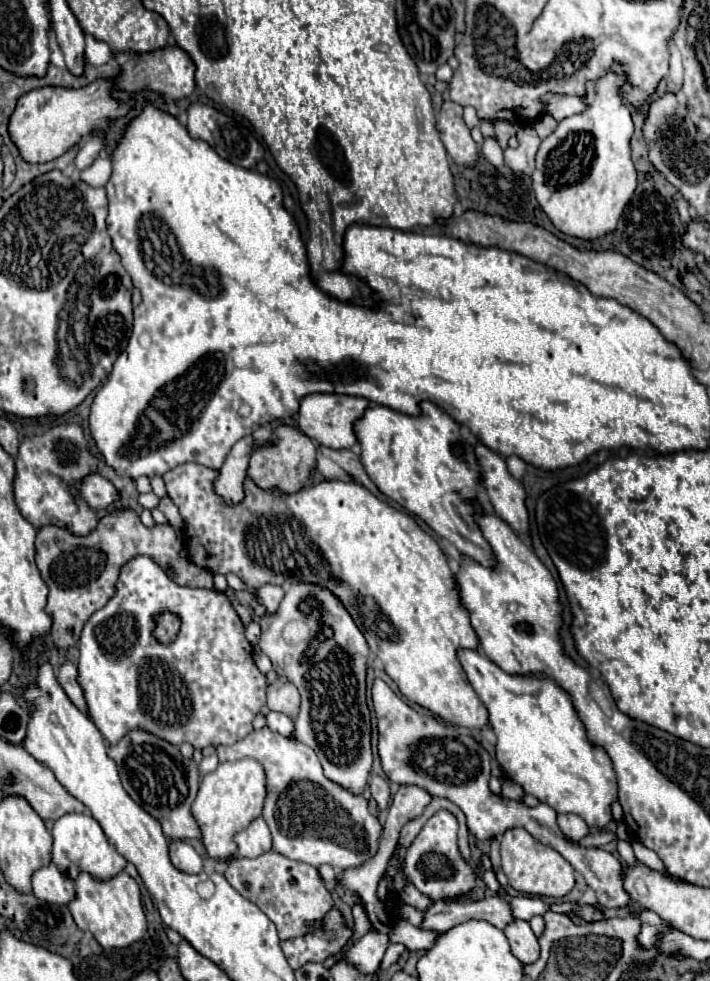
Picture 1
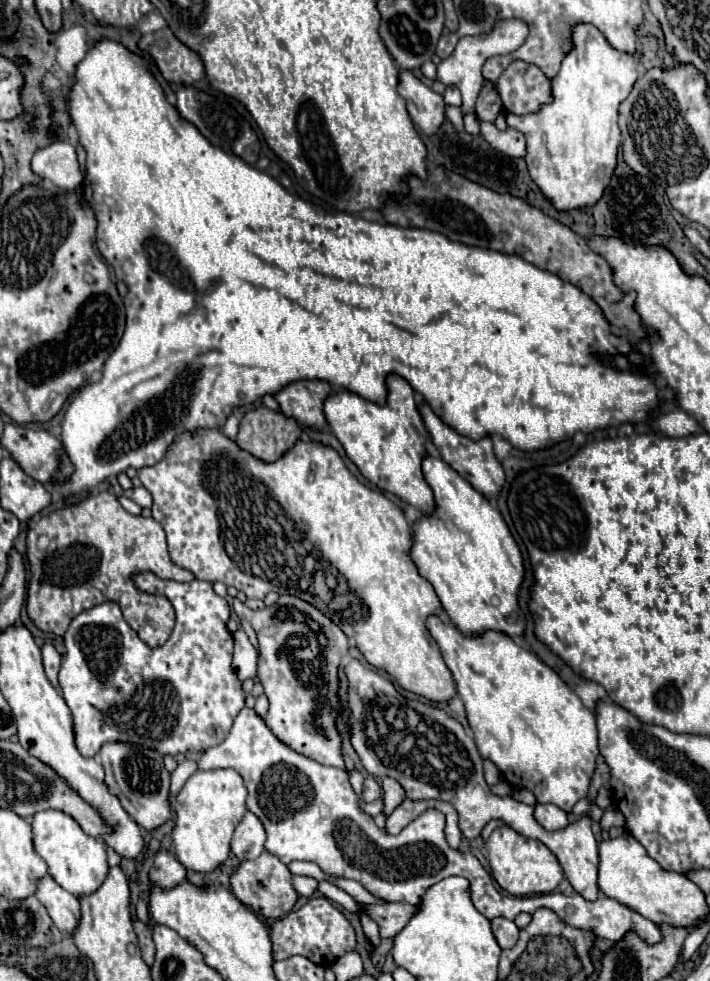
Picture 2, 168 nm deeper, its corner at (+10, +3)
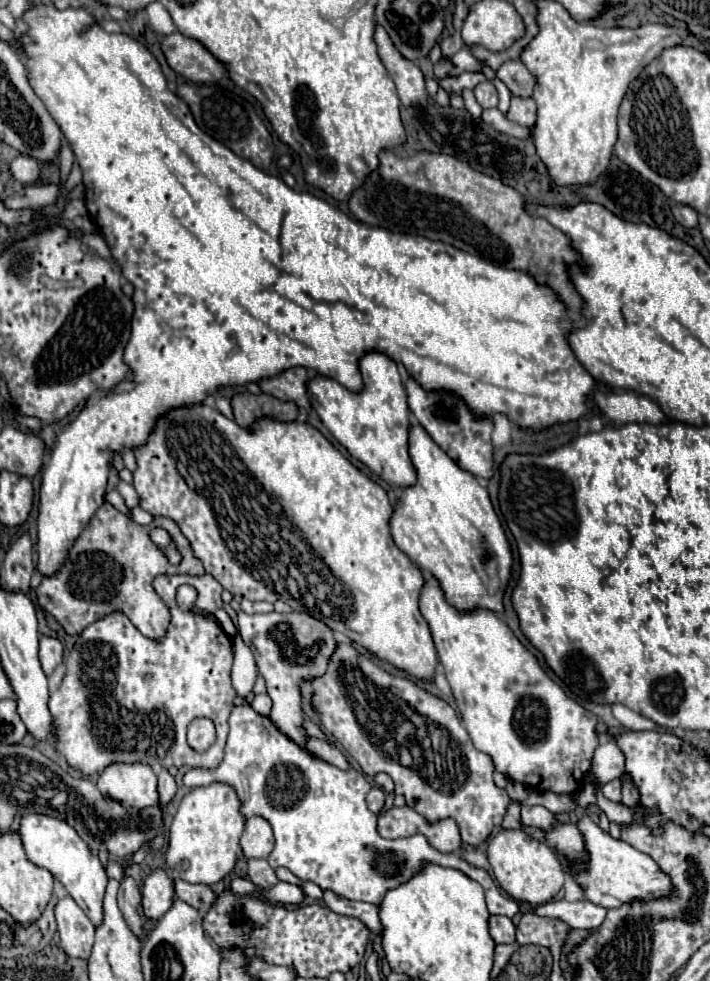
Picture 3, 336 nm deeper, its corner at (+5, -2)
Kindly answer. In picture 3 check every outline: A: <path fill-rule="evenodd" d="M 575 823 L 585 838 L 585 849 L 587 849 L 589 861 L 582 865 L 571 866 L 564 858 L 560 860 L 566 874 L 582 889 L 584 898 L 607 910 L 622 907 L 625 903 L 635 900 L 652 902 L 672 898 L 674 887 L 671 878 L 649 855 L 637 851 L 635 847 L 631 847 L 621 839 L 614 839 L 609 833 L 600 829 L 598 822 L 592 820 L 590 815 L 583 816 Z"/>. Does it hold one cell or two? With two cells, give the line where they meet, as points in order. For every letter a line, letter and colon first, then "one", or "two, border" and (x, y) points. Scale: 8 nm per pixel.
A: one

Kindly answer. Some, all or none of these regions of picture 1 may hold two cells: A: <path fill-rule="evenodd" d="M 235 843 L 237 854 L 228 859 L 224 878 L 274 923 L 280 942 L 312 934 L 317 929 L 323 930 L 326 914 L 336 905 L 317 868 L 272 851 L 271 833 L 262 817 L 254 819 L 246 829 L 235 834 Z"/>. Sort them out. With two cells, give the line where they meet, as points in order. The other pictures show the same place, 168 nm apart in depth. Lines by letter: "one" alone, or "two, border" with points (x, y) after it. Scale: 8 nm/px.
A: two, border (271, 850), (267, 850), (255, 857), (236, 857)

